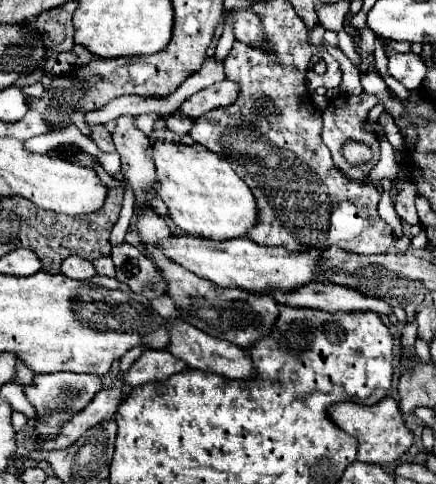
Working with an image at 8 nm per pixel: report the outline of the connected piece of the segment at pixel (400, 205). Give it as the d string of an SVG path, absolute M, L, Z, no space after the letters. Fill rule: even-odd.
M413 181L399 185L395 211L409 225L419 225L419 217L417 217L417 211L415 211L415 197L417 197L417 185Z

